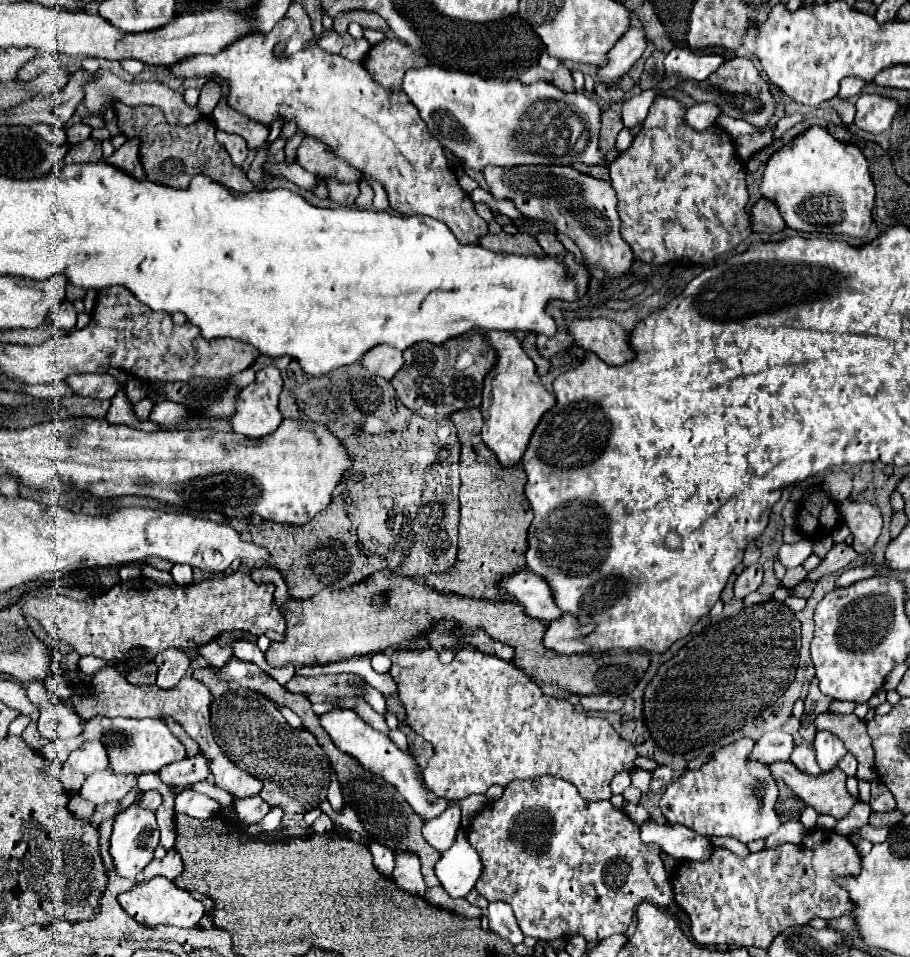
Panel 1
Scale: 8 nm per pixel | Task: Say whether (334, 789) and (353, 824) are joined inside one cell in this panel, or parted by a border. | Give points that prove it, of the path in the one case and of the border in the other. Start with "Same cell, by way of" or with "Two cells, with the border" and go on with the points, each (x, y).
Two cells, with the border (327, 800), (329, 800), (329, 804), (331, 805), (333, 812), (336, 813), (341, 813), (342, 809), (346, 806), (346, 804)

